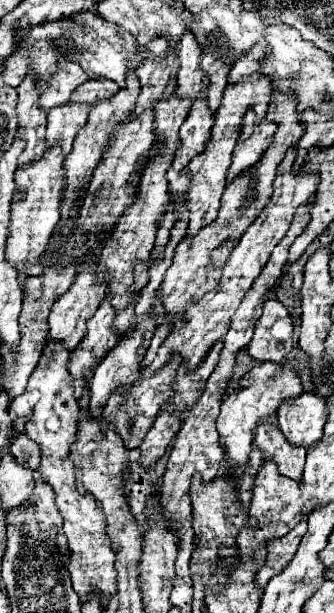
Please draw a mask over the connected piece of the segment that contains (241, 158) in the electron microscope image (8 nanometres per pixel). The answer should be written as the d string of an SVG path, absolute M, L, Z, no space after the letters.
M253 119L251 125L249 123L243 125L243 131L235 145L233 163L227 172L227 184L231 183L243 169L247 169L249 165L255 165L261 159L265 149L271 145L271 137L273 137L275 129L277 129L277 125L267 119L261 119L261 121Z

